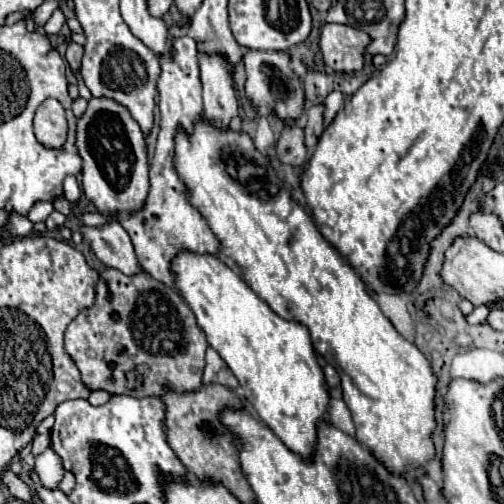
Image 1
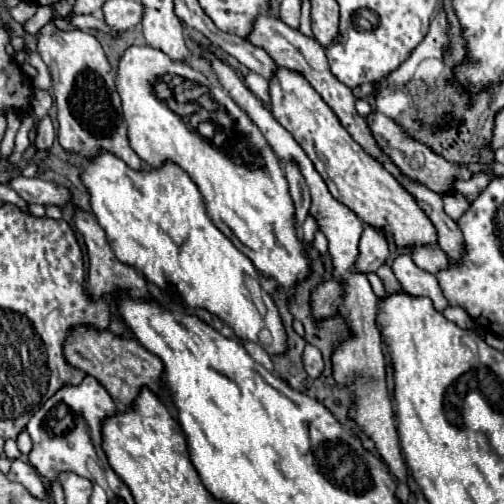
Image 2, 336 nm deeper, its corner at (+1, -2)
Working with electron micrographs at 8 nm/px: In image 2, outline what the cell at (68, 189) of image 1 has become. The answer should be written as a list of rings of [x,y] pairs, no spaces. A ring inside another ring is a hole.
[[[45,118],[45,120],[41,120],[39,130],[37,130],[37,148],[39,148],[39,150],[51,150],[53,140],[55,140],[53,124],[51,124],[49,118]]]

